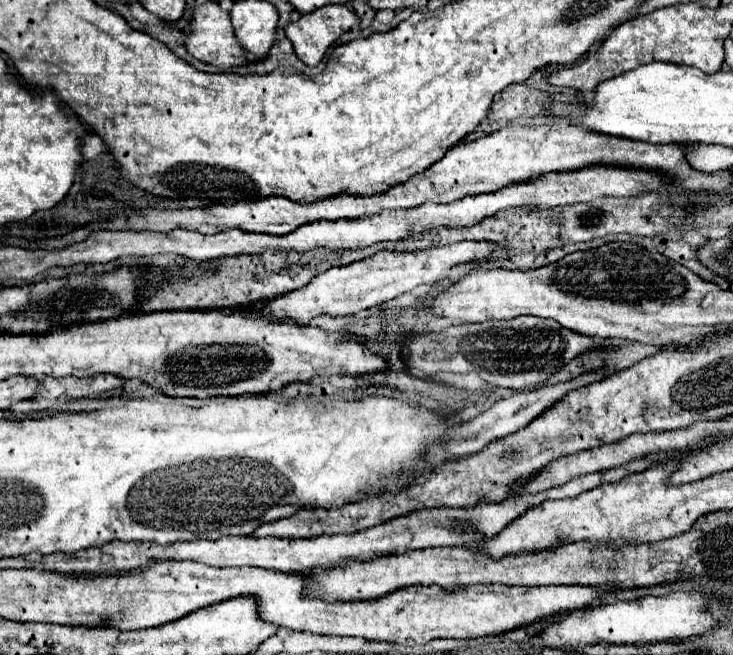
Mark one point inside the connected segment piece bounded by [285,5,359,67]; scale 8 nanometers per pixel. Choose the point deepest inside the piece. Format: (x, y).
(312, 35)

